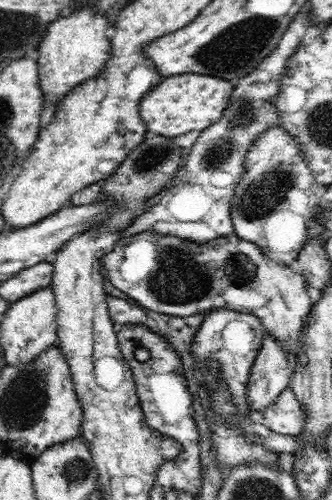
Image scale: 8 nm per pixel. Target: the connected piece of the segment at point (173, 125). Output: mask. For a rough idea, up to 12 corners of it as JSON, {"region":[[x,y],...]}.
{"region":[[165,78],[141,100],[148,131],[169,139],[219,120],[233,86]]}

